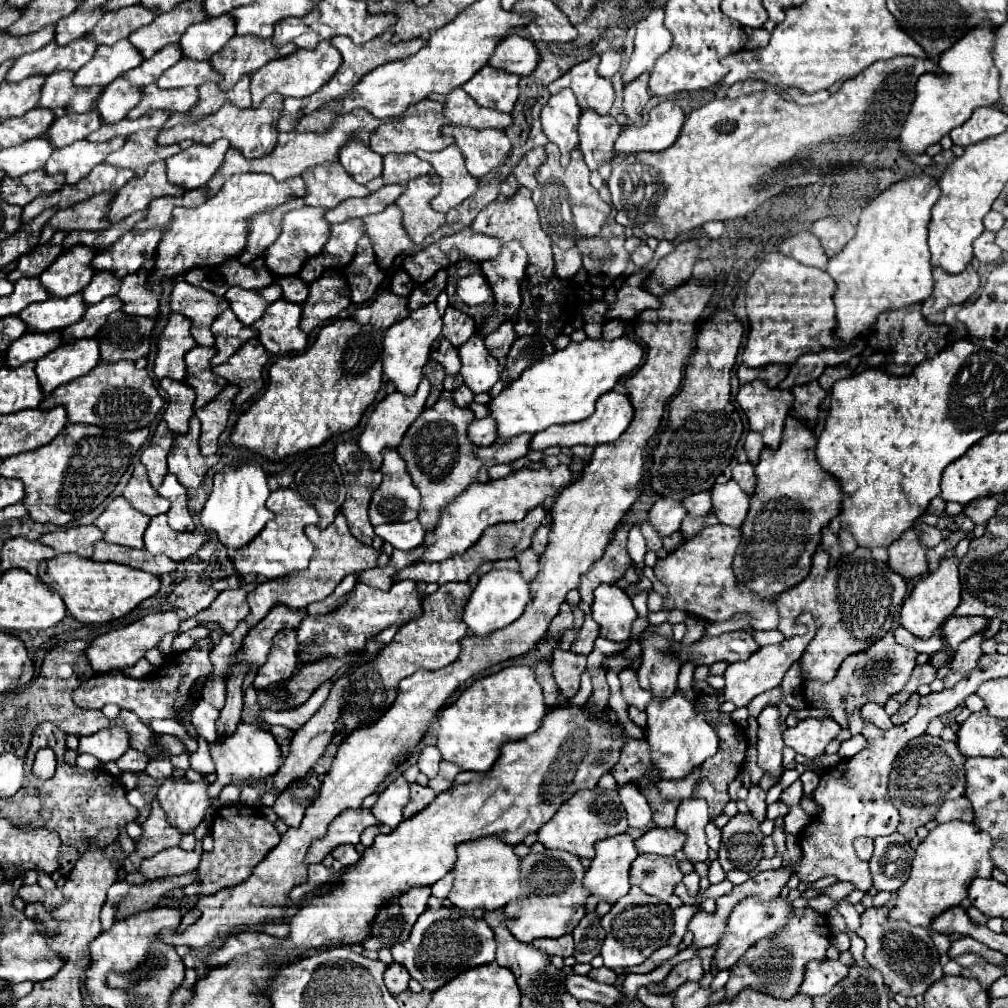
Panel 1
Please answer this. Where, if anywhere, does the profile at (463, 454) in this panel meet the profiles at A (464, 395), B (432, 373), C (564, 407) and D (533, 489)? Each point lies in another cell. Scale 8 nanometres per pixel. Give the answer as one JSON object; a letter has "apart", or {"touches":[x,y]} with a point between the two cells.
{"A":{"touches":[456,404]},"B":{"touches":[436,400]},"C":{"touches":[523,433]},"D":{"touches":[457,496]}}

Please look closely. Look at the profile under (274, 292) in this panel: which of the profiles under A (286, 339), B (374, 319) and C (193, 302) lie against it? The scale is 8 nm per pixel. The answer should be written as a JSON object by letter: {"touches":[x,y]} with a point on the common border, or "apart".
{"A":{"touches":[265,310]},"B":"apart","C":{"touches":[227,300]}}

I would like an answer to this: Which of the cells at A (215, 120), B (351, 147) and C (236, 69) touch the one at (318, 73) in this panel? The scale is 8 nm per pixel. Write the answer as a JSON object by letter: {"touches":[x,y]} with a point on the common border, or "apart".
{"A":{"touches":[268,96]},"B":"apart","C":{"touches":[264,64]}}

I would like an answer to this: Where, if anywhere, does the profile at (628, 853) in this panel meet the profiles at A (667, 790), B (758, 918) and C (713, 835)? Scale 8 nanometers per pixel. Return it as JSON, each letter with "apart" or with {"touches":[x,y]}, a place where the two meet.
{"A":"apart","B":"apart","C":"apart"}

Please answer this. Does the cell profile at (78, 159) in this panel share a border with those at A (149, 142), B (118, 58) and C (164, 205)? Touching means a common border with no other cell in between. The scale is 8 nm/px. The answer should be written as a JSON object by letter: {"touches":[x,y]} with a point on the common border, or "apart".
{"A":{"touches":[116,150]},"B":"apart","C":"apart"}

